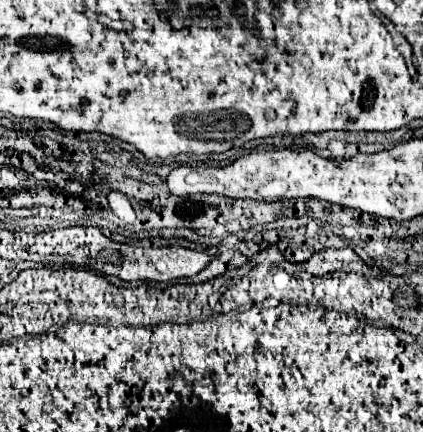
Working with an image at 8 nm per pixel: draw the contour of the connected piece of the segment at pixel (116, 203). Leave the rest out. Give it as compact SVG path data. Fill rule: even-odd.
M112 191L112 193L108 195L108 201L110 201L110 207L112 207L114 215L116 215L124 225L134 223L134 219L136 219L134 209L132 209L130 201L128 201L120 191Z

